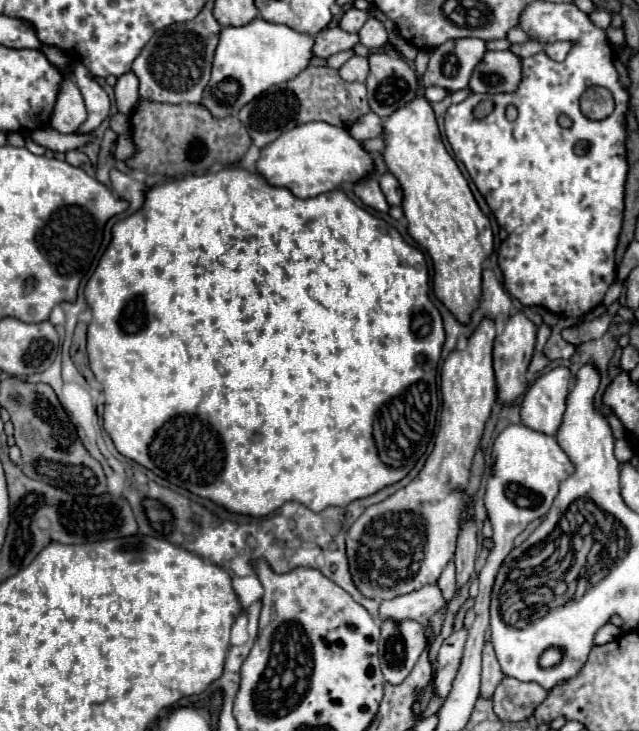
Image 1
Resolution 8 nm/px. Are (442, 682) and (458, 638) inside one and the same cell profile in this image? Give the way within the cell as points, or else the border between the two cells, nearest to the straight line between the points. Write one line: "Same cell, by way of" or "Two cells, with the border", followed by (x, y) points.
Same cell, by way of (451, 668)

